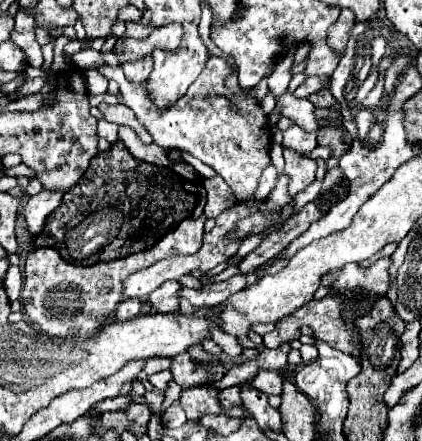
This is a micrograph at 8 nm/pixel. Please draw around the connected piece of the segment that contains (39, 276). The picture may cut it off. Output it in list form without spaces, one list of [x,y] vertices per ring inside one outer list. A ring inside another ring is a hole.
[[[205,215],[197,219],[187,217],[183,223],[177,225],[175,231],[167,233],[151,249],[145,249],[137,255],[129,255],[123,259],[95,263],[89,267],[67,263],[55,249],[39,247],[31,251],[25,263],[25,271],[23,271],[25,281],[23,281],[23,291],[21,291],[21,301],[23,301],[27,319],[49,337],[69,337],[69,335],[79,335],[81,339],[93,337],[119,305],[123,279],[131,275],[133,271],[145,269],[165,257],[197,253],[203,243],[205,219],[207,219]]]

